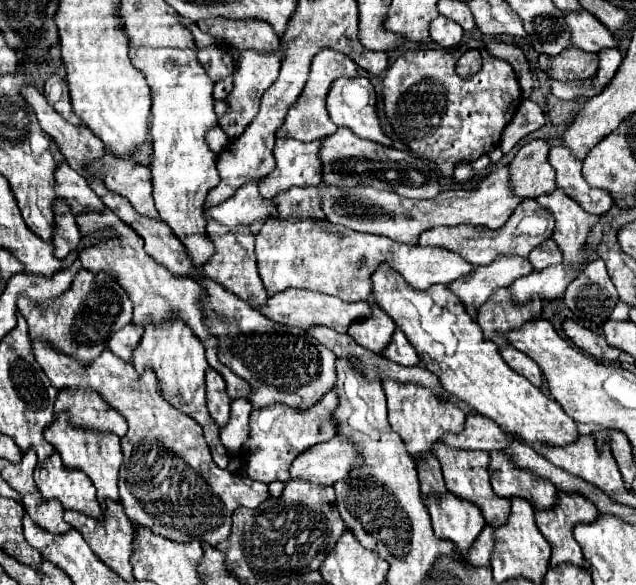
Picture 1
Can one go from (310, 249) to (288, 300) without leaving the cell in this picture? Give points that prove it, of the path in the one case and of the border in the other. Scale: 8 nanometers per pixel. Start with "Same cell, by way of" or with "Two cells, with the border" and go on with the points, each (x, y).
Two cells, with the border (268, 297), (282, 293), (287, 289), (301, 288), (340, 297), (348, 303), (371, 301)

